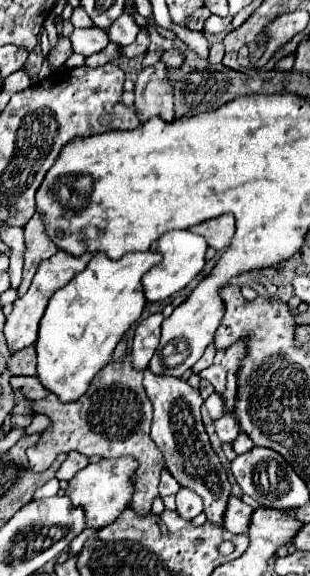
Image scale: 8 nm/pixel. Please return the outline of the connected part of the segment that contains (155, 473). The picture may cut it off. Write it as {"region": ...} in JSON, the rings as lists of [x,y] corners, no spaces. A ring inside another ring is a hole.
{"region":[[[130,346],[126,356],[110,362],[96,378],[92,380],[88,392],[70,404],[62,404],[56,396],[48,394],[38,402],[30,402],[32,416],[44,414],[50,418],[50,426],[42,432],[40,442],[28,450],[30,468],[34,472],[44,472],[60,452],[80,452],[84,456],[100,456],[100,458],[120,458],[134,456],[140,462],[134,480],[134,496],[132,508],[138,516],[148,516],[154,498],[158,496],[160,472],[164,470],[162,452],[150,440],[150,422],[152,422],[152,404],[142,386],[142,370],[136,370],[130,362]]]}

